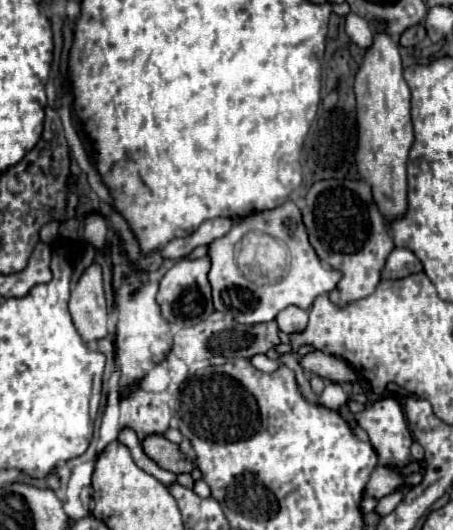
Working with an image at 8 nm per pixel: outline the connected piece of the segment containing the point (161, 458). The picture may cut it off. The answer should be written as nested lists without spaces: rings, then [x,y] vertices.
[[[157,433],[147,435],[141,441],[141,445],[143,445],[143,451],[147,453],[149,459],[153,459],[161,469],[173,471],[175,475],[189,473],[195,467],[195,463],[189,457],[185,457],[179,451],[179,447],[175,443],[171,443],[169,439],[165,439],[163,435],[157,435]]]

